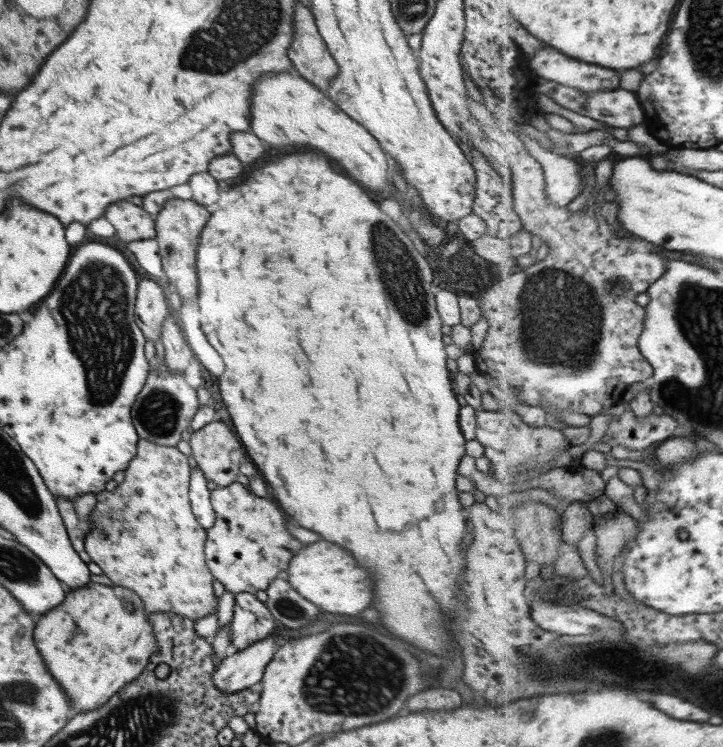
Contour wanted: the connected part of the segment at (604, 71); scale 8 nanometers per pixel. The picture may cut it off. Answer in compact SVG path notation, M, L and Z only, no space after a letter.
M542 48L536 56L531 56L531 66L534 66L535 71L546 78L548 81L556 80L560 84L566 84L566 86L574 86L579 90L585 92L614 92L622 89L622 78L616 70L611 68L602 68L602 66L596 66L596 64L588 64L588 62L580 62L580 60L574 60L554 48Z

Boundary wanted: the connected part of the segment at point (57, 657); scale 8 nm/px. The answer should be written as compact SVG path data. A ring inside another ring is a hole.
M95 582L84 588L68 590L63 602L40 618L34 630L34 640L52 678L58 680L60 688L72 702L74 713L95 711L104 706L114 694L140 676L158 647L148 613L142 605L142 598L122 586L107 586Z

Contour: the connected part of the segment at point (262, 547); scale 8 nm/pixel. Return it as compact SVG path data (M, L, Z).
M232 482L228 486L217 487L210 491L210 502L212 502L216 520L207 530L205 561L210 573L223 584L226 591L234 594L255 594L258 590L266 590L270 582L285 575L290 560L306 546L290 534L285 526L285 522L290 518L279 506L270 499L249 492L240 482Z

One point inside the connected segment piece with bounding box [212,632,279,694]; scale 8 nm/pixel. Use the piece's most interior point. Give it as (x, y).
(240, 670)

